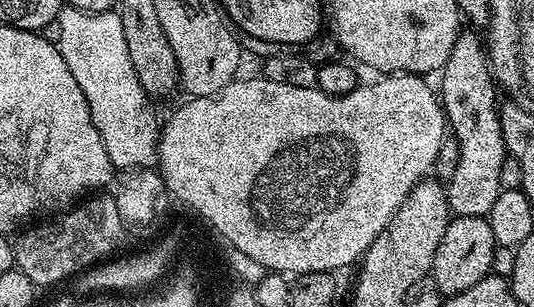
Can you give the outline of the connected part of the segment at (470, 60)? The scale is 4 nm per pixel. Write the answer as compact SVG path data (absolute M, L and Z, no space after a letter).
M472 28L461 29L450 60L446 60L439 75L438 97L444 107L447 125L460 143L458 168L452 180L447 182L448 209L456 216L483 218L494 208L494 200L500 195L502 164L506 157L504 137L498 113L498 87L488 61L486 42Z

